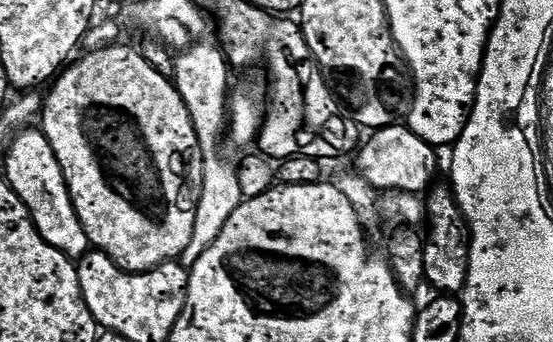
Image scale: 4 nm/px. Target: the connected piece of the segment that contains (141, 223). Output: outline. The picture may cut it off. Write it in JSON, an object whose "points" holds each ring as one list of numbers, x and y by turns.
{"points":[[107,44,87,49,83,58,75,57,53,79,49,87,51,90,45,91,44,94,40,129,48,144,52,144,52,152,56,152,56,160,64,172,64,180,72,204,76,208,76,216,88,236,91,247,107,254,121,270,128,270,131,274,142,274,145,270,152,270,165,262,181,259,184,248,188,246,188,240,192,238,192,227,196,224,196,208,202,187,202,153,196,140,196,128,192,128,192,116,188,116,188,108,180,92,174,87,173,81,160,76,160,72,156,72,156,68,148,64,145,53,138,51,137,54,132,47,122,45]]}

